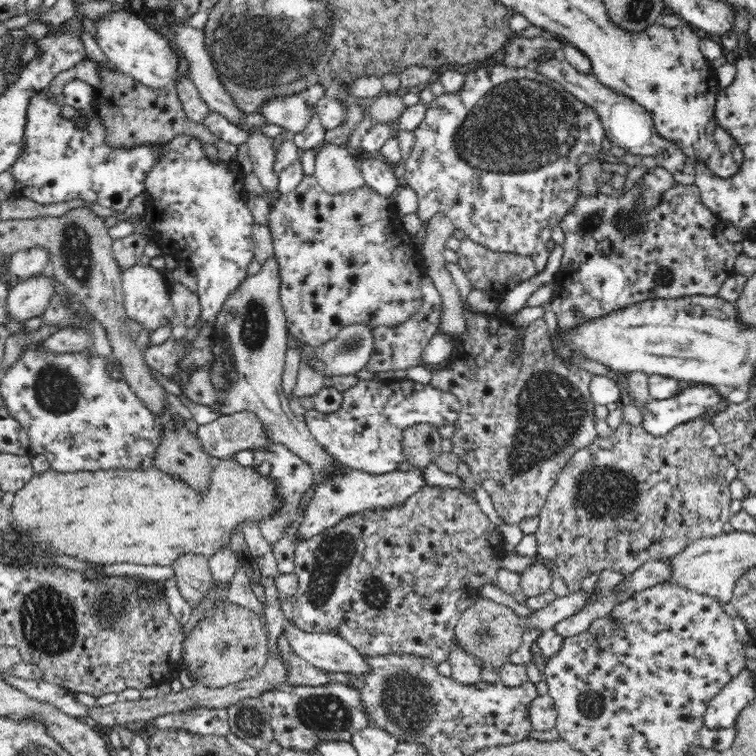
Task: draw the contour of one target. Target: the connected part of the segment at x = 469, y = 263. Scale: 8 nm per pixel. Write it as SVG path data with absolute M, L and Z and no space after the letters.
M464 237L461 240L461 246L456 252L459 257L458 265L470 280L473 288L483 290L489 296L508 292L537 273L536 265L530 257L516 253L494 252L471 241L468 237Z

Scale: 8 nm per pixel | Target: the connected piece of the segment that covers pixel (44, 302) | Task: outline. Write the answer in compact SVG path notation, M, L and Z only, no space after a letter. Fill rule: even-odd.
M36 275L10 287L6 298L6 309L12 319L24 322L29 318L41 316L56 292L54 277Z

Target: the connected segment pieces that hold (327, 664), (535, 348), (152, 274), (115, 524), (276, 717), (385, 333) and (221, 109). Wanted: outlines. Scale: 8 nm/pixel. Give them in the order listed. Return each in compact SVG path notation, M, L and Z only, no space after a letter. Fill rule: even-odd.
M287 623L284 631L292 650L313 667L327 673L344 672L356 676L369 671L363 654L341 636L304 632L294 623Z
M477 312L477 314L474 314L474 326L468 326L468 332L470 332L470 334L474 332L474 342L458 342L461 335L454 336L453 344L455 344L455 348L453 349L452 356L450 356L444 364L441 364L441 369L437 370L437 366L435 366L435 369L431 371L432 379L429 384L442 392L448 392L456 396L461 405L460 415L458 415L456 422L453 423L455 432L451 437L453 444L452 452L460 457L461 463L465 463L469 467L471 473L469 482L478 483L486 490L497 514L504 520L504 523L508 524L518 525L519 522L522 522L524 519L532 517L538 518L550 489L556 484L558 474L564 470L564 466L570 462L570 458L572 458L576 452L592 444L593 440L597 437L596 423L594 423L594 419L597 417L595 415L596 405L591 398L589 390L589 384L592 378L594 378L594 375L574 366L564 366L563 362L553 353L553 346L551 345L548 331L547 323L543 318L534 320L534 322L524 330L522 352L520 352L520 356L517 356L517 354L515 354L515 342L519 336L517 330L507 321L500 318L500 315L497 313L490 313L490 318L488 318L488 314L480 316Z
M136 264L125 269L121 276L121 290L127 318L140 323L148 333L156 331L164 320L170 320L174 322L173 326L175 325L176 314L170 302L170 286L166 284L164 274L152 265Z
M234 458L217 459L215 468L211 477L210 488L208 488L208 494L204 494L200 498L200 492L196 492L193 488L188 488L184 482L180 479L170 478L162 471L151 467L148 470L129 470L124 468L111 469L108 471L97 472L70 472L60 473L53 469L46 470L41 474L35 475L28 483L26 483L18 492L14 493L14 501L11 504L12 513L12 527L19 538L23 542L31 542L35 546L44 548L48 554L64 554L64 556L74 556L74 558L80 558L82 562L90 562L90 564L120 564L120 562L129 562L130 564L144 564L144 566L152 566L152 564L158 564L158 566L170 566L184 552L196 552L196 554L204 554L206 556L212 556L218 552L218 548L228 547L230 544L230 534L232 530L236 530L242 520L252 520L259 524L264 517L275 513L281 507L281 498L277 494L276 481L272 481L270 476L261 476L257 473L256 467L251 466L244 468Z
M286 682L276 685L273 689L262 691L260 697L264 707L266 707L266 711L270 713L274 739L280 743L282 748L308 750L317 753L315 746L318 741L344 740L351 742L354 731L375 726L362 706L359 692L349 684L330 683L326 685L313 685L312 683L304 683L302 685L291 685Z
M428 275L423 276L420 282L423 294L423 306L412 314L406 323L396 327L380 326L372 329L372 339L374 339L374 352L366 364L366 370L372 373L390 374L392 371L407 370L415 366L423 365L423 353L428 342L438 332L440 316L442 316L441 294L436 290L434 283Z
M182 23L173 27L176 38L175 45L178 46L179 51L182 52L180 60L183 69L199 90L199 94L209 106L209 110L225 116L232 124L240 127L240 118L244 116L245 112L238 108L236 101L232 99L232 95L226 91L223 84L220 84L219 75L212 64L212 59L206 48L203 30Z

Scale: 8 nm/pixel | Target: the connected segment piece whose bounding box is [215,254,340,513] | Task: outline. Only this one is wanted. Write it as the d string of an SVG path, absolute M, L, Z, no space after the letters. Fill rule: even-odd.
M273 254L262 264L256 275L248 275L242 280L236 292L226 298L222 310L215 318L218 333L224 335L231 345L239 373L238 380L231 386L226 401L221 404L220 413L234 415L236 412L254 412L261 420L271 442L288 447L312 468L313 485L306 490L306 494L300 500L300 511L303 513L314 494L316 485L330 478L340 468L340 463L317 442L306 426L305 419L293 414L290 400L284 395L282 376L288 353L289 330L280 300L280 285L279 264Z

